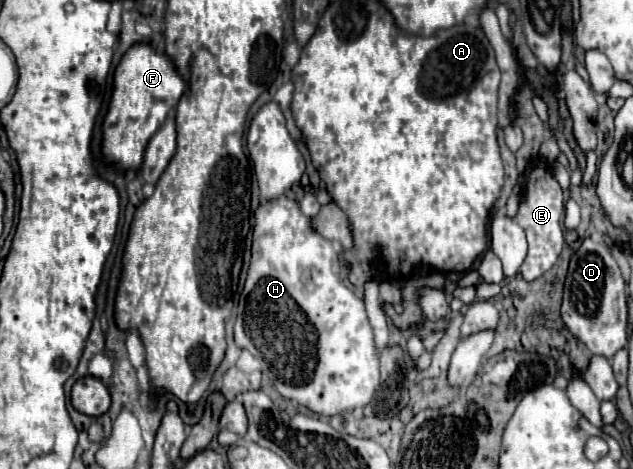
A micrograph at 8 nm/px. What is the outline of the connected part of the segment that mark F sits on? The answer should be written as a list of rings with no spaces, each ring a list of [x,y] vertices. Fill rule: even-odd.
[[[138,43],[134,45],[118,63],[116,71],[114,71],[114,89],[112,89],[112,97],[110,97],[110,105],[108,105],[108,115],[102,121],[102,155],[106,163],[116,165],[120,171],[126,169],[140,169],[142,165],[142,157],[144,157],[144,149],[150,141],[150,137],[158,131],[158,127],[162,125],[162,121],[166,119],[168,111],[172,107],[176,107],[178,99],[184,93],[184,81],[180,79],[180,75],[176,73],[174,63],[166,57],[166,55],[158,55],[148,43]]]

